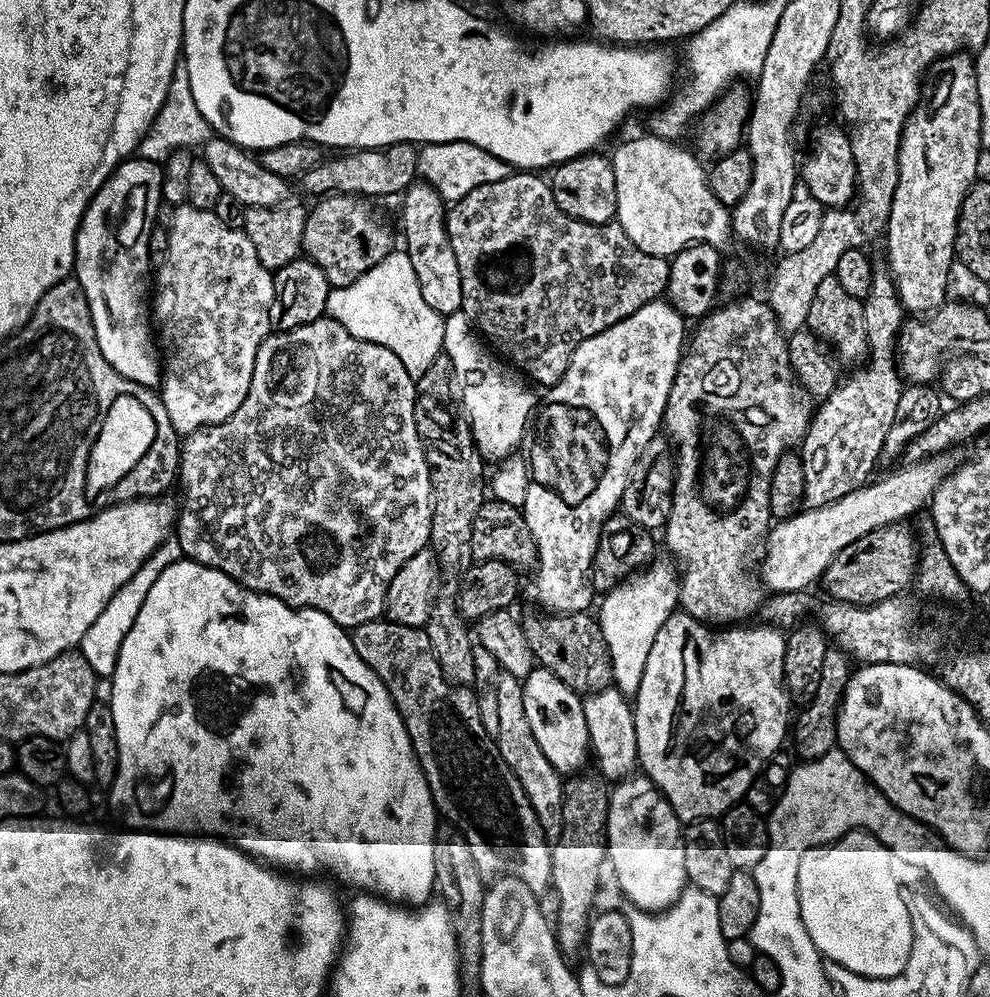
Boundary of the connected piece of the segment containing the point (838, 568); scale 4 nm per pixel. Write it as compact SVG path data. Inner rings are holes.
M904 522L887 524L838 550L822 577L823 583L828 583L829 597L845 604L865 605L901 595L904 587L913 583L918 563L918 536L908 526Z

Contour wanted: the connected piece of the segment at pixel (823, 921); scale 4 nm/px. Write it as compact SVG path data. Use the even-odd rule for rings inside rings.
M863 830L848 832L846 835L841 836L837 842L825 846L807 848L799 858L798 886L796 887L798 890L799 912L802 914L802 922L806 926L811 941L814 942L816 949L827 961L838 962L844 968L862 974L864 977L896 977L905 969L907 964L911 963L909 956L910 950L913 949L913 926L906 911L906 904L902 901L899 875L894 870L892 860L894 861L893 853L879 839Z

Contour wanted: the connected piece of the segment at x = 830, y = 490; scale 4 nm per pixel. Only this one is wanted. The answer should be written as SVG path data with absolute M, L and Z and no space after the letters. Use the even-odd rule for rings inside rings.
M873 271L870 294L862 303L868 354L866 363L860 367L865 368L858 369L845 384L844 381L837 383L827 400L815 409L808 432L798 448L805 478L803 503L810 508L838 502L869 483L876 460L881 459L883 443L895 422L902 389L898 341L906 313L900 304L896 283L887 271Z

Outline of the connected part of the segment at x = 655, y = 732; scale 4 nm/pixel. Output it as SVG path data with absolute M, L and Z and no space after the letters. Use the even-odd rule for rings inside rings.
M677 610L670 618L666 618L666 622L662 622L658 630L658 638L654 638L654 646L650 646L650 658L646 658L646 670L642 674L642 682L634 697L638 764L643 775L647 776L654 787L663 794L664 799L670 802L674 814L681 822L720 818L732 805L741 803L754 777L779 753L776 751L779 750L780 743L784 740L784 731L788 732L790 728L790 716L788 720L790 697L788 689L784 687L785 633L775 626L744 627L748 626L728 626L723 630L713 630L707 623L696 620L683 610Z

